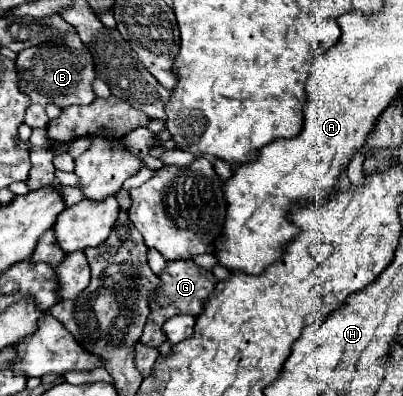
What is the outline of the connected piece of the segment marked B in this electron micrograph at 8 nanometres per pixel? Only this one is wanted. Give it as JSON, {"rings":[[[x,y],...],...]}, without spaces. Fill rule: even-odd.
{"rings":[[[70,33],[66,41],[60,43],[42,43],[20,51],[16,67],[20,75],[20,89],[30,97],[30,107],[26,109],[26,119],[24,119],[24,123],[30,127],[48,125],[50,119],[44,111],[48,103],[56,103],[58,107],[64,109],[68,105],[90,105],[96,99],[90,85],[96,79],[94,61],[90,51],[84,47],[84,43],[76,33]]]}

